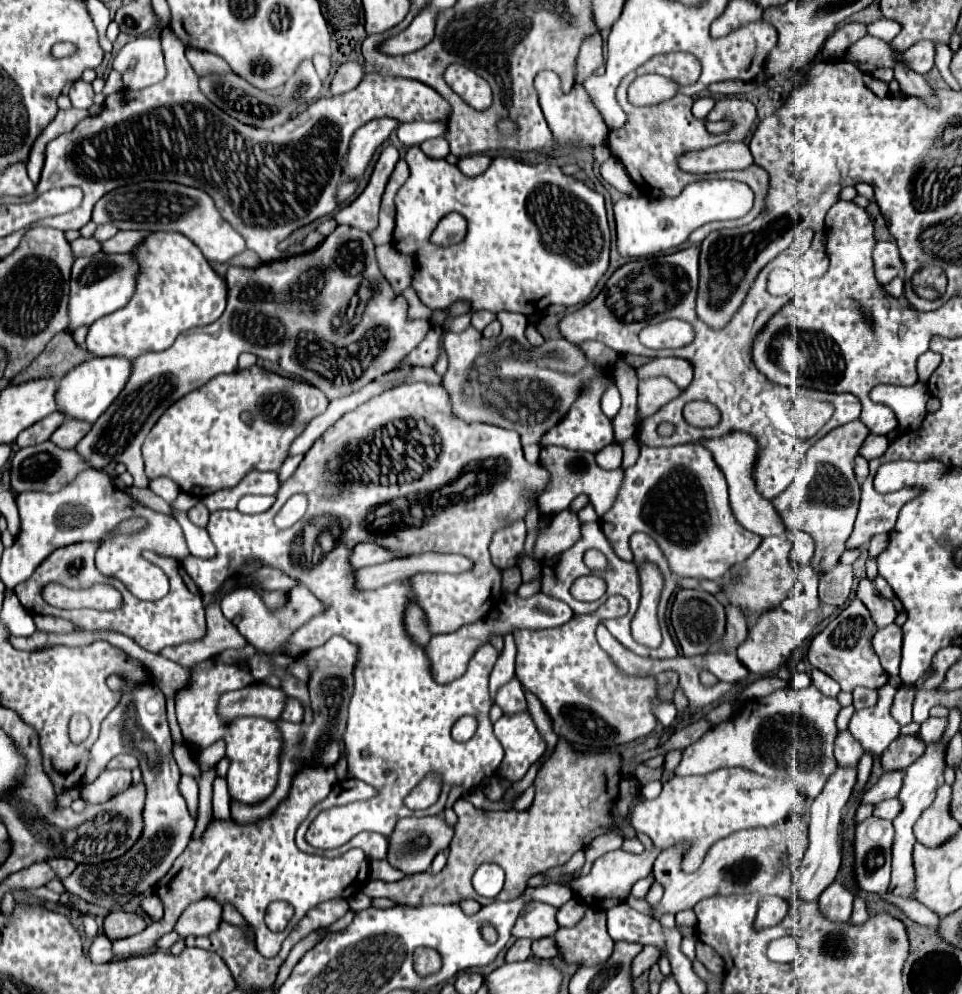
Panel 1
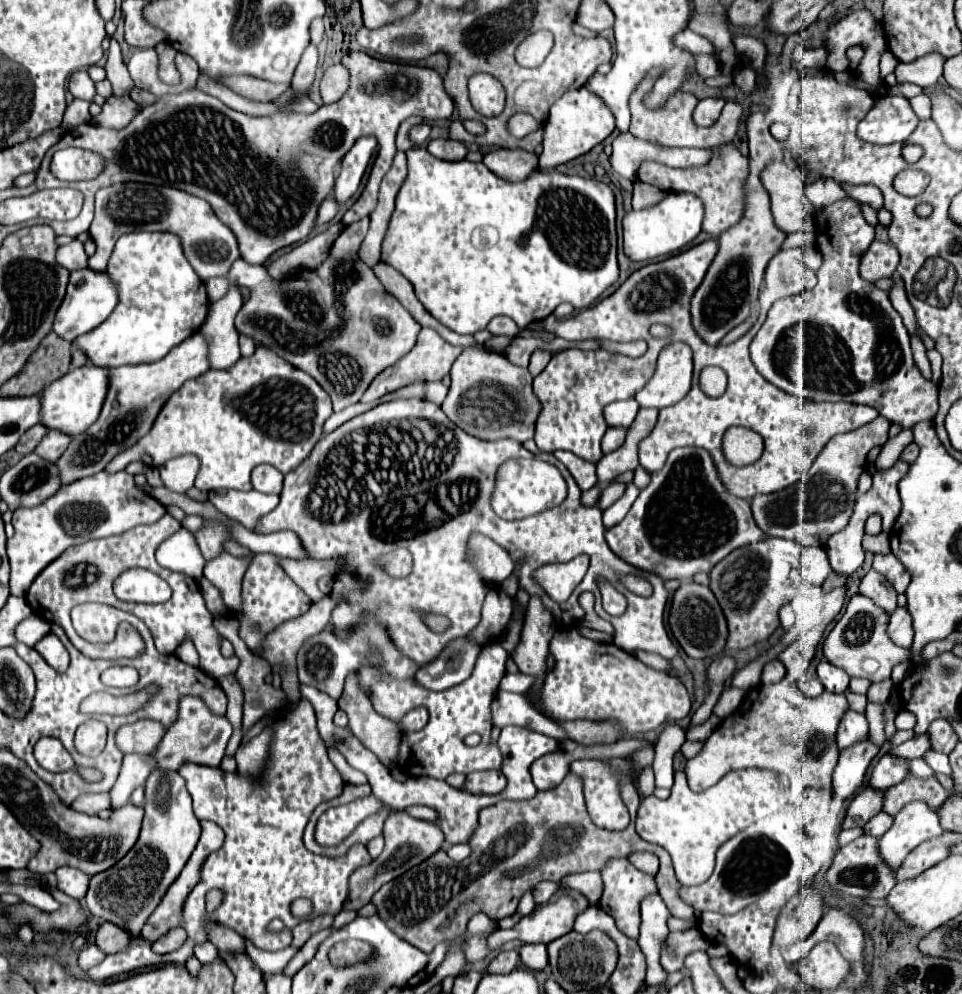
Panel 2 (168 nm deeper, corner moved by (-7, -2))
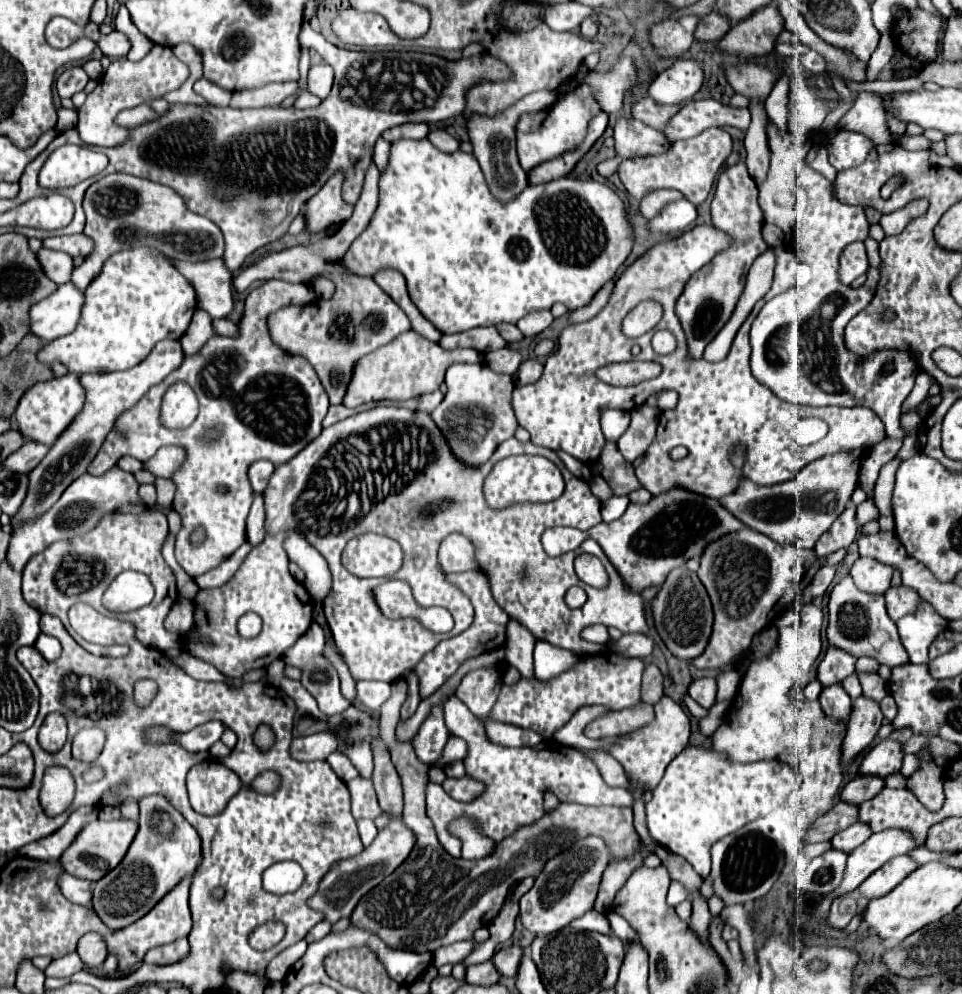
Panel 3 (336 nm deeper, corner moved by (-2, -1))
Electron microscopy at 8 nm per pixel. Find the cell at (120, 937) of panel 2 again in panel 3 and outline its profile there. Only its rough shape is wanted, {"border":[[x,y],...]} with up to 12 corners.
{"border":[[99,932],[85,934],[77,952],[85,968],[99,968],[107,944]]}

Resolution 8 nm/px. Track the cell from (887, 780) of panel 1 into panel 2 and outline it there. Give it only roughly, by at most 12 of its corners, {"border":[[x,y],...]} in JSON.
{"border":[[860,789],[842,829],[864,827],[882,811],[884,791]]}

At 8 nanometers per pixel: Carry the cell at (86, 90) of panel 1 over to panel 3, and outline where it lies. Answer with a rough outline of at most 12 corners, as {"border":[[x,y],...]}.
{"border":[[81,66],[67,68],[55,88],[61,98],[81,92],[89,76]]}

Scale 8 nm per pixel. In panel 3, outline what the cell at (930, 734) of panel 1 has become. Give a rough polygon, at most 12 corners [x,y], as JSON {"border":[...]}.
{"border":[[881,740],[859,772],[889,776],[903,764],[903,744]]}

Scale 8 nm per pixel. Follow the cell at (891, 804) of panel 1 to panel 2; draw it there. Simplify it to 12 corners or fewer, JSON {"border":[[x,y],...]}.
{"border":[[880,811],[864,825],[864,835],[882,837],[892,817]]}

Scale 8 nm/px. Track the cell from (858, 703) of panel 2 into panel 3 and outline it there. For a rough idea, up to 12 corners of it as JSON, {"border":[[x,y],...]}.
{"border":[[855,674],[841,682],[851,700],[861,696],[861,684]]}

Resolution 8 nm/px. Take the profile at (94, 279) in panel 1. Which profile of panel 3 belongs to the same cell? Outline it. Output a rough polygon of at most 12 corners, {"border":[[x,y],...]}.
{"border":[[61,284],[31,308],[31,332],[45,342],[71,334],[85,292]]}

